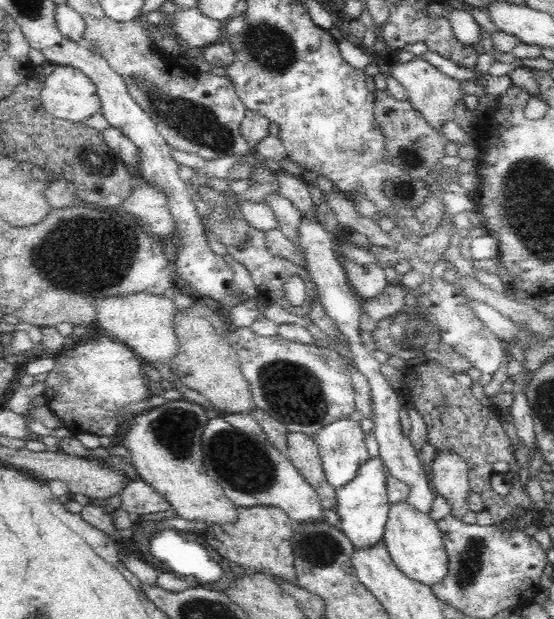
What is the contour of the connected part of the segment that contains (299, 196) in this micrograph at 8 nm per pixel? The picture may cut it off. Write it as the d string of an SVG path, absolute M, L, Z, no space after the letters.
M284 171L276 172L276 177L279 182L279 193L292 202L304 217L316 221L316 211L314 208L311 209L313 202L308 182Z

